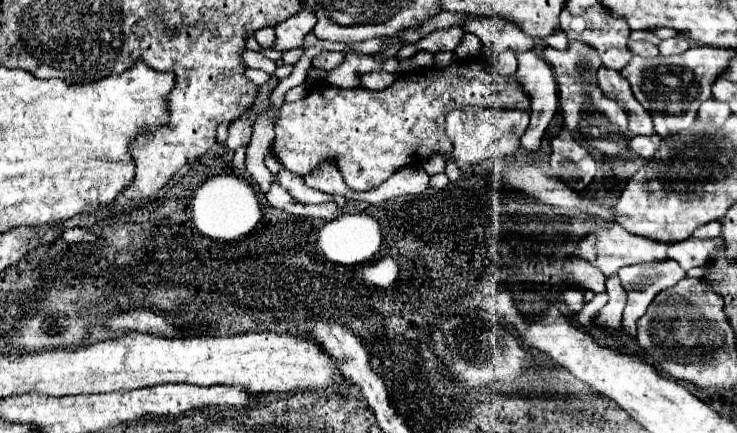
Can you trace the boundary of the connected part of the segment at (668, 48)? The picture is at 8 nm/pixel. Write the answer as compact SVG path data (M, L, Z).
M675 36L675 38L667 38L667 40L661 40L657 48L659 48L659 52L661 52L663 56L669 56L671 52L683 52L683 50L687 48L687 42Z

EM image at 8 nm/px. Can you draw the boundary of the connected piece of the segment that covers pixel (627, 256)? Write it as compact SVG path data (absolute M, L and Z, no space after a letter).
M609 222L607 228L599 228L593 234L585 236L579 240L577 250L575 250L575 258L587 260L593 266L597 266L605 276L617 272L623 266L629 264L641 264L641 262L653 262L653 260L665 260L667 258L667 248L669 244L659 244L655 240L647 240L643 236L631 236L621 224Z

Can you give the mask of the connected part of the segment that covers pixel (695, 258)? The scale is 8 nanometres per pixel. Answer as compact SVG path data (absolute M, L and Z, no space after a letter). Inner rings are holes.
M687 238L685 242L675 242L669 248L669 258L675 260L683 270L689 270L693 266L701 266L707 262L707 256L711 256L719 248L717 238L715 240L697 240L697 238Z

